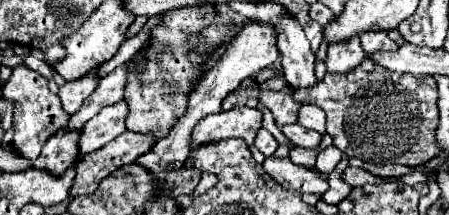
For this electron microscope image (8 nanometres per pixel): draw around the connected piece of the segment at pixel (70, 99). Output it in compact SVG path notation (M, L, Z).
M96 70L88 72L86 76L74 80L74 82L66 82L58 96L60 96L60 102L62 102L62 108L66 114L74 114L78 112L78 108L82 106L82 102L94 92L94 88L98 86L98 76L96 76Z

